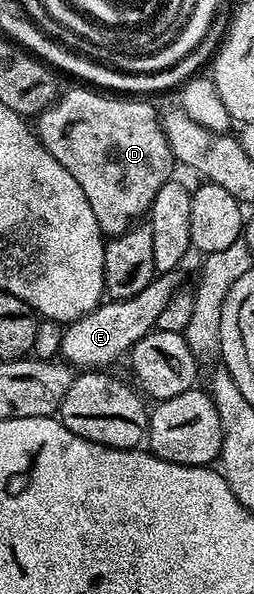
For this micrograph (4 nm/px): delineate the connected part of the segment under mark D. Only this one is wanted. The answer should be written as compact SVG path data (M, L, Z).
M88 86L83 87L72 88L65 96L64 93L57 95L39 113L34 131L44 143L45 150L54 154L54 158L58 158L58 162L62 162L62 166L74 174L74 182L82 186L82 194L86 194L86 202L90 202L90 210L94 210L94 218L98 218L100 231L111 238L133 227L152 207L154 194L162 190L167 180L173 179L174 161L161 117L158 112L156 116L154 105L144 101L147 99L125 98L120 94L105 94Z

